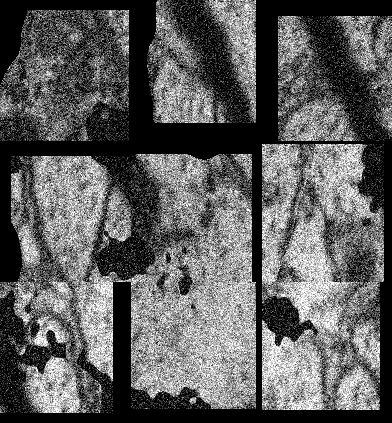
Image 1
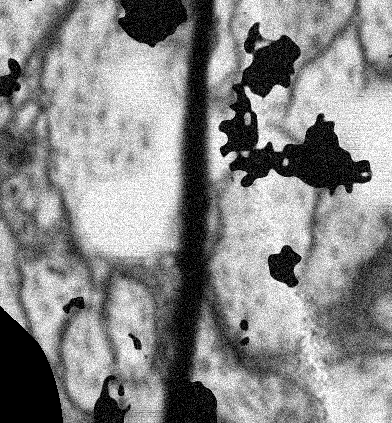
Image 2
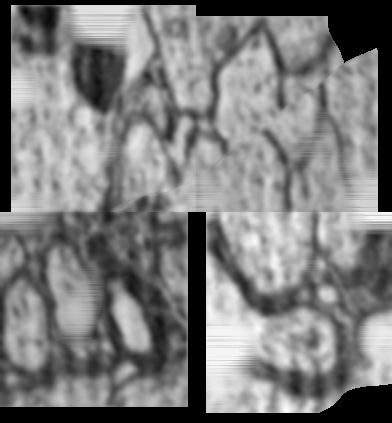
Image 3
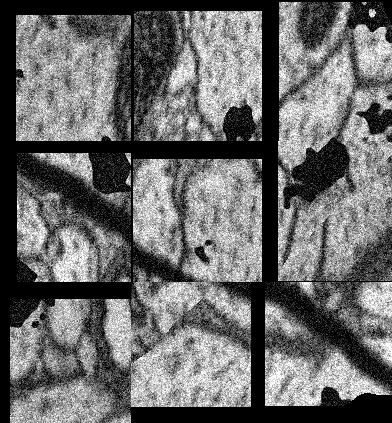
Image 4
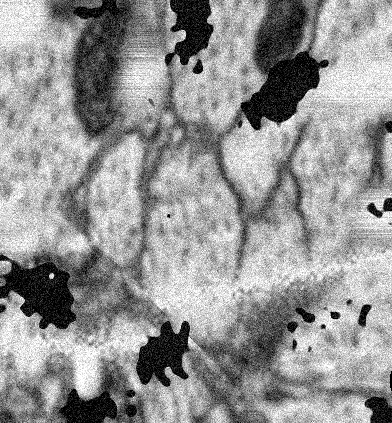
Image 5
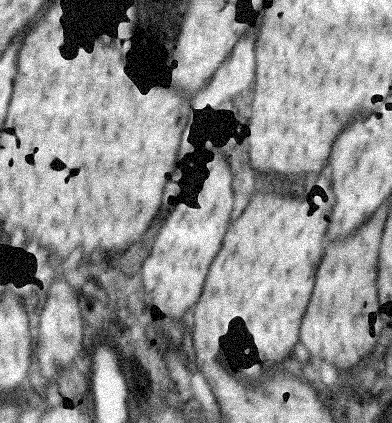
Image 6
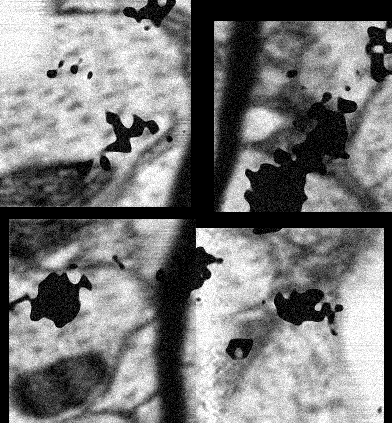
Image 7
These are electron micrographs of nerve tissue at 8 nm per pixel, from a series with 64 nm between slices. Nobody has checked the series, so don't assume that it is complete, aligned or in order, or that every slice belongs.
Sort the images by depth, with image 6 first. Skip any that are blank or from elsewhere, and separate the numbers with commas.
6, 1, 3, 2, 4, 5, 7

